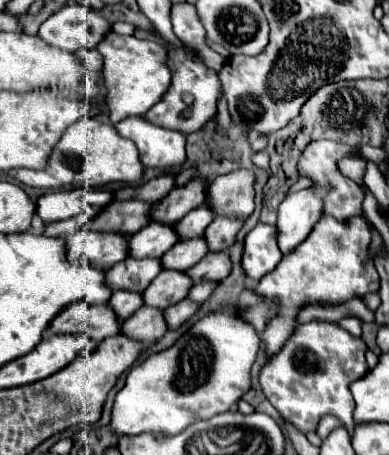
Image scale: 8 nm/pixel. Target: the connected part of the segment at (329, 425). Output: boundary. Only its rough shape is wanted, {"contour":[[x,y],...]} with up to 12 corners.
{"contour":[[325,416],[319,422],[317,434],[321,438],[327,436],[339,426],[339,422],[333,416]]}

